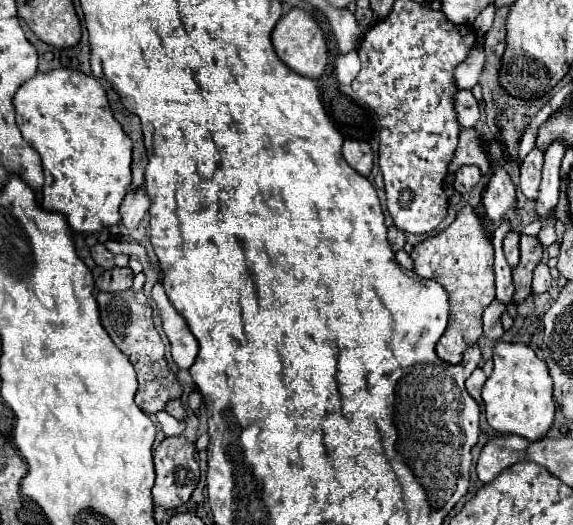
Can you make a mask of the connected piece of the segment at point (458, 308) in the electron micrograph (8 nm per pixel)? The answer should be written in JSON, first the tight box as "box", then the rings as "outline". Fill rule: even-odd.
{"box":[411,206,495,364],"outline":[[[463,206],[449,228],[415,244],[411,258],[415,262],[415,274],[439,282],[449,294],[451,316],[445,334],[437,342],[437,356],[449,364],[459,364],[463,352],[481,338],[481,314],[495,300],[493,236],[477,210],[473,206]]]}

